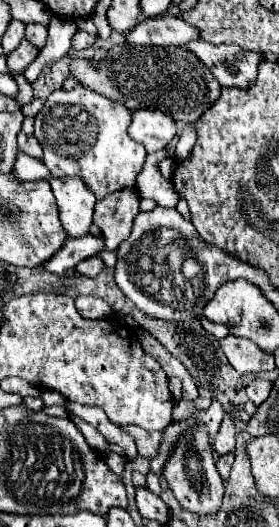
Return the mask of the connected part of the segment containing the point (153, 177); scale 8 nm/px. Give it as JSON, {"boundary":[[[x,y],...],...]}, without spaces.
{"boundary":[[[166,147],[162,151],[148,153],[146,163],[144,163],[144,171],[136,179],[136,187],[138,187],[138,193],[142,197],[150,197],[158,205],[176,207],[176,203],[178,203],[180,197],[178,197],[178,193],[174,193],[172,183],[168,179],[162,179],[160,171],[158,171],[158,163],[162,159],[174,159],[174,151]]]}

